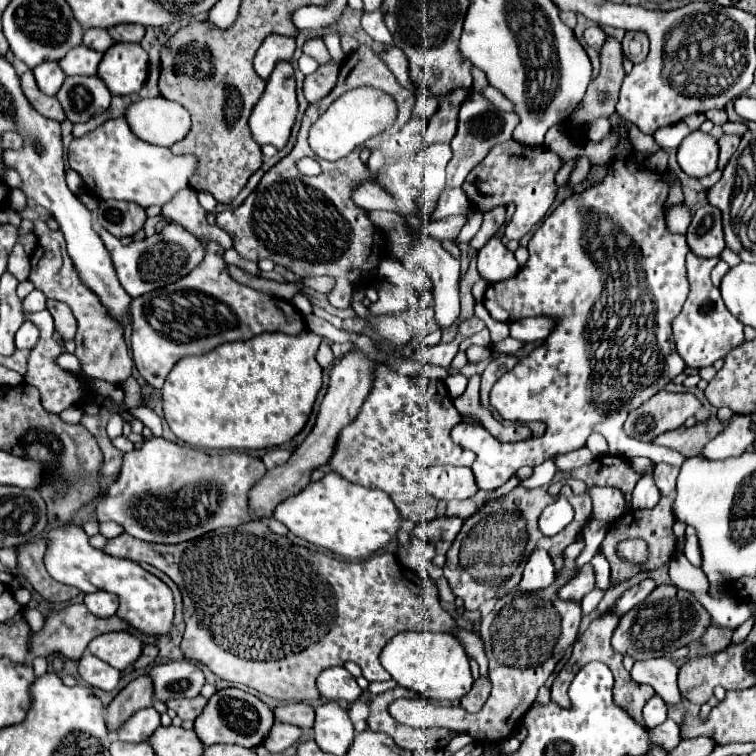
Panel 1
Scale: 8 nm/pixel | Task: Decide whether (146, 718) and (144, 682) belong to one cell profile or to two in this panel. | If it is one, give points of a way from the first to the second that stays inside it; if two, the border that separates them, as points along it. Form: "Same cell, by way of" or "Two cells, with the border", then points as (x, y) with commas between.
Two cells, with the border (114, 736), (121, 728), (121, 725), (126, 723), (137, 711), (151, 706)

